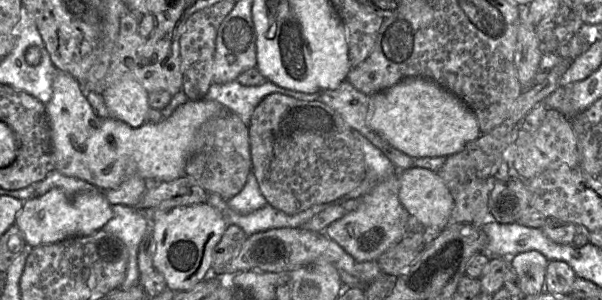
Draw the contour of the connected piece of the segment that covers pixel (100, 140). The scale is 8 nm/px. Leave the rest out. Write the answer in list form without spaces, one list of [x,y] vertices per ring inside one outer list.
[[[57,71],[52,85],[52,98],[46,104],[51,127],[53,168],[65,176],[74,177],[93,184],[101,191],[117,188],[127,178],[138,175],[144,180],[167,182],[185,176],[188,161],[202,150],[202,125],[209,119],[223,115],[227,110],[215,100],[187,100],[167,118],[158,123],[145,123],[131,127],[113,117],[97,116],[86,98],[85,88],[69,74]]]

